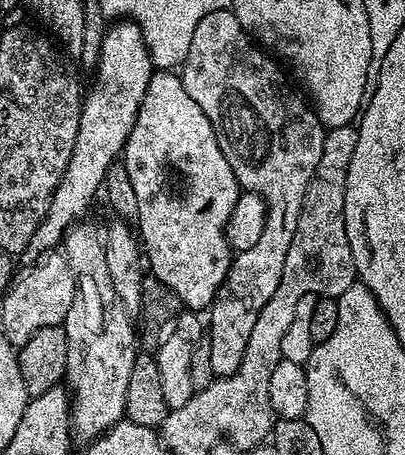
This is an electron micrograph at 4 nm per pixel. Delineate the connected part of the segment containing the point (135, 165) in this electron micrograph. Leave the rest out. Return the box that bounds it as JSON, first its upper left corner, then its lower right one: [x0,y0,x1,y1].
[122,71,242,309]

